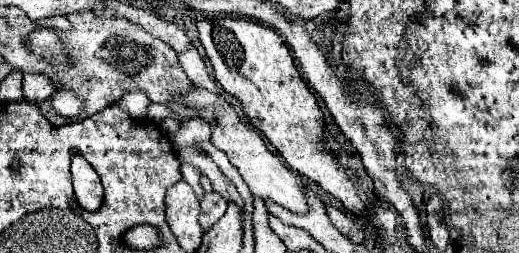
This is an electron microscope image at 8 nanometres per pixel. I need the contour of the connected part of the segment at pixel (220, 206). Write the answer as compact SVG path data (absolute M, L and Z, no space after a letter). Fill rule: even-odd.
M206 193L200 201L200 225L204 227L204 233L226 213L226 201L218 193Z

